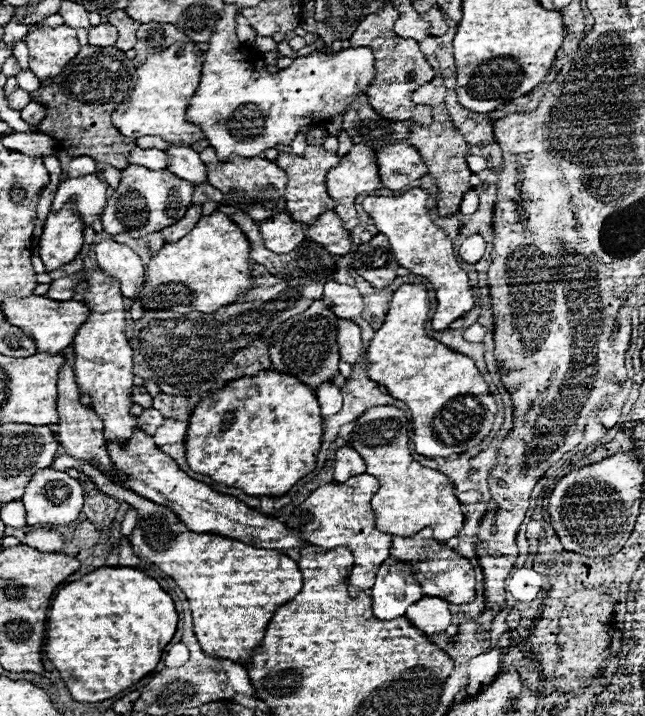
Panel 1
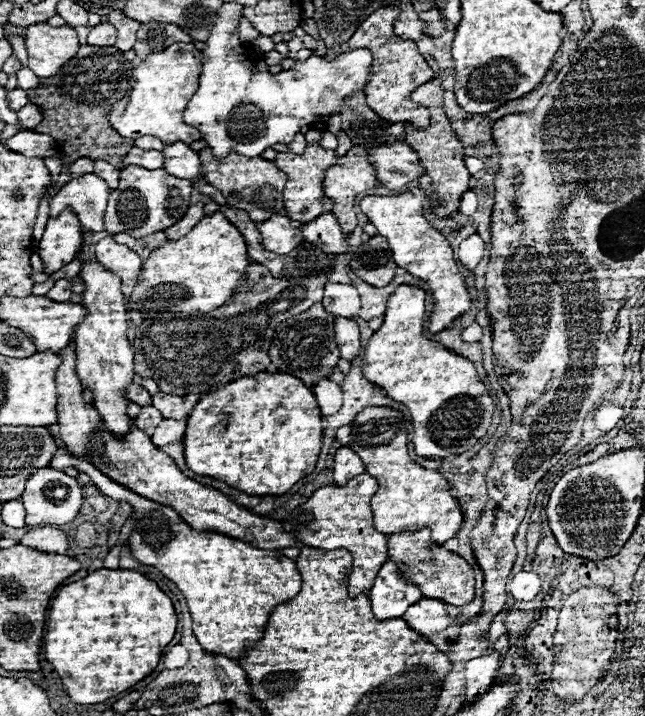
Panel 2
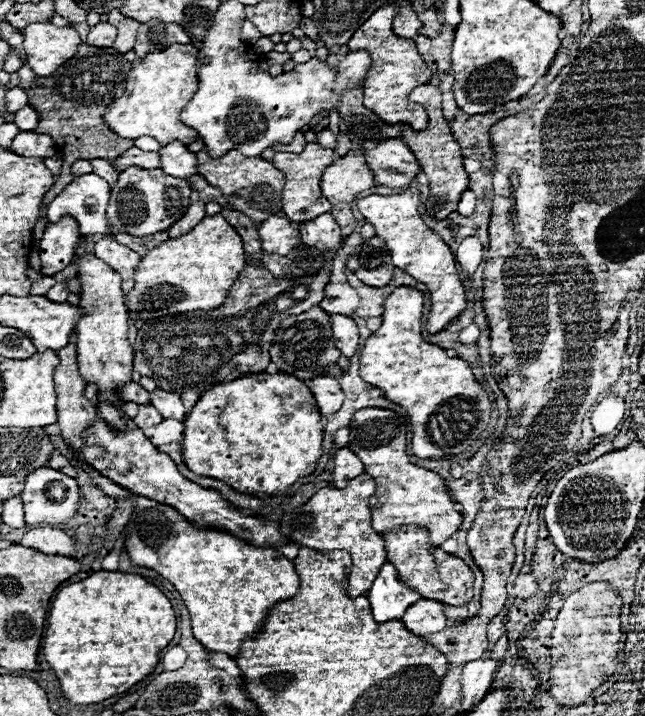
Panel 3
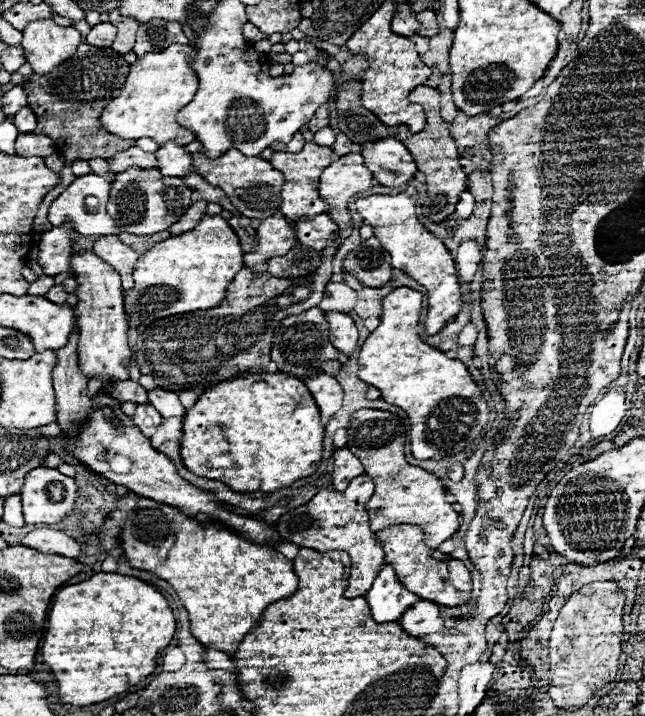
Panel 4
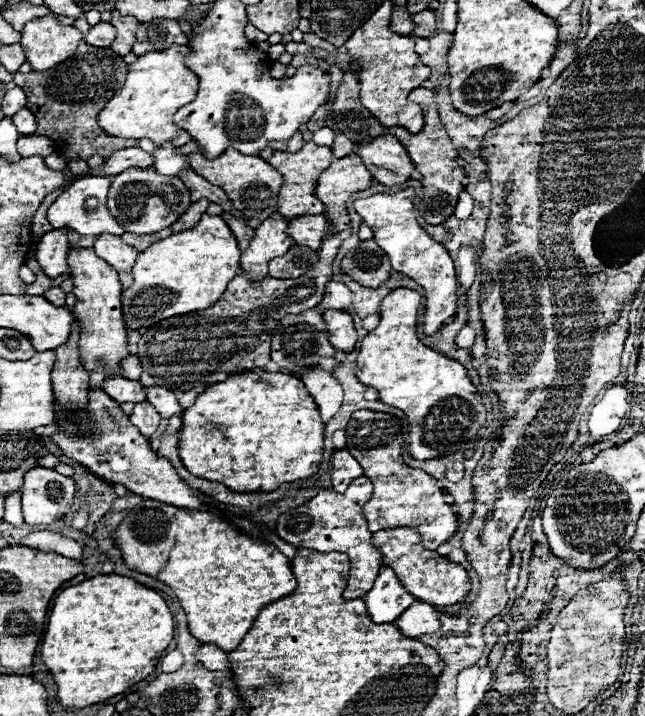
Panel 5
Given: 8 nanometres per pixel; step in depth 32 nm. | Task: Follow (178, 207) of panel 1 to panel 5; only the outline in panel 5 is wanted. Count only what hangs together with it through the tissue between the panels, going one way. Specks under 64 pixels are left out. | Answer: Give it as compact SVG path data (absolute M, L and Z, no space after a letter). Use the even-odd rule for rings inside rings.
M128 168L114 176L108 192L108 212L132 234L154 234L172 226L190 206L190 190L180 178L162 178L154 168Z

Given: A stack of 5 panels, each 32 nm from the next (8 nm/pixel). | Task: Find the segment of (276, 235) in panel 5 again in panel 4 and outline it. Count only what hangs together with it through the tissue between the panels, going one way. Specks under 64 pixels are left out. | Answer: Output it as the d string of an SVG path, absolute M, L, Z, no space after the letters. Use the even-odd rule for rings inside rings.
M266 218L258 226L258 246L254 252L244 254L244 266L256 272L266 272L266 260L272 256L284 256L292 246L298 244L294 226L286 218Z

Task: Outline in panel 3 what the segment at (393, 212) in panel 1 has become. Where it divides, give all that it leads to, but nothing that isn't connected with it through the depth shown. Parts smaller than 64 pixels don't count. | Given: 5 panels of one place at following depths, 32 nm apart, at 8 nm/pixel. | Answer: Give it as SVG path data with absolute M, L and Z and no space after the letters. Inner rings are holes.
M408 188L406 192L396 194L396 196L372 194L372 196L360 198L356 202L356 206L362 212L362 216L366 218L366 222L376 228L376 236L384 238L386 248L392 254L394 266L406 270L410 276L414 276L416 280L420 280L428 286L432 308L428 314L426 328L430 334L442 332L468 306L468 298L466 298L466 290L462 286L452 250L434 230L430 230L426 226L426 222L422 220L420 212L418 212L420 190Z

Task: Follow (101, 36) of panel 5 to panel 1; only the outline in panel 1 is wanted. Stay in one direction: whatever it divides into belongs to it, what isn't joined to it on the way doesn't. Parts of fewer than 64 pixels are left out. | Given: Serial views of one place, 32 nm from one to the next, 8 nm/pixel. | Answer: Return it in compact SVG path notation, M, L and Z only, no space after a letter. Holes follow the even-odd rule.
M98 24L92 26L88 32L90 46L114 46L118 40L118 30L112 24Z

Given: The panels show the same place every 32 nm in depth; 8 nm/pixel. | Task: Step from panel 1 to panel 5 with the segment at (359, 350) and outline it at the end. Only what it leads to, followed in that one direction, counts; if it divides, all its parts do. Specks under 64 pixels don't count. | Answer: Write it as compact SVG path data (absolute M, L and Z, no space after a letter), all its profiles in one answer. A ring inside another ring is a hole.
M324 310L322 314L330 332L330 344L336 350L350 354L354 350L354 344L358 342L358 334L356 334L354 320L350 318L350 314L340 312L340 310Z

